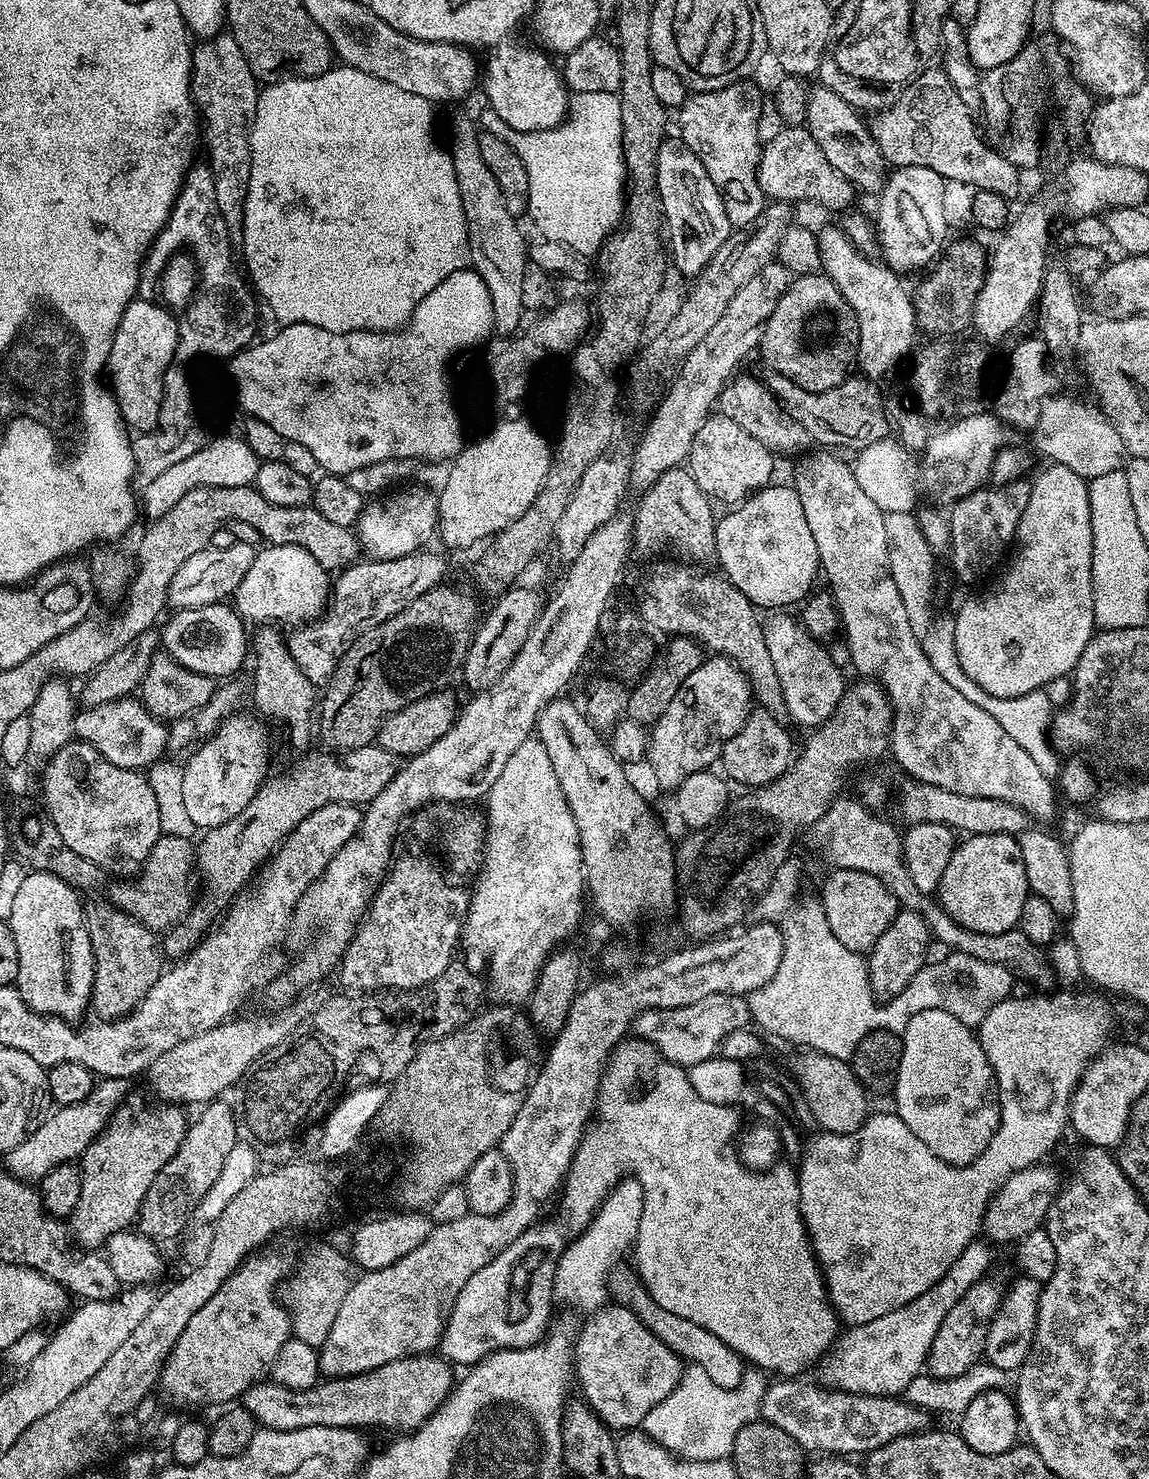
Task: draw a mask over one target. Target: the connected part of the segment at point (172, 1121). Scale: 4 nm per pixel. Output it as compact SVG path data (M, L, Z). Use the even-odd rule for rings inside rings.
M176 1102L156 1103L158 1104L152 1104L149 1108L117 1108L114 1113L115 1119L80 1157L78 1167L82 1178L82 1194L70 1217L70 1232L75 1243L77 1240L81 1244L81 1249L99 1249L107 1244L111 1236L125 1231L137 1219L143 1198L153 1185L155 1175L170 1162L170 1158L173 1158L182 1146L184 1135L187 1134L190 1125L189 1117L184 1117L184 1112L180 1109L183 1107Z

